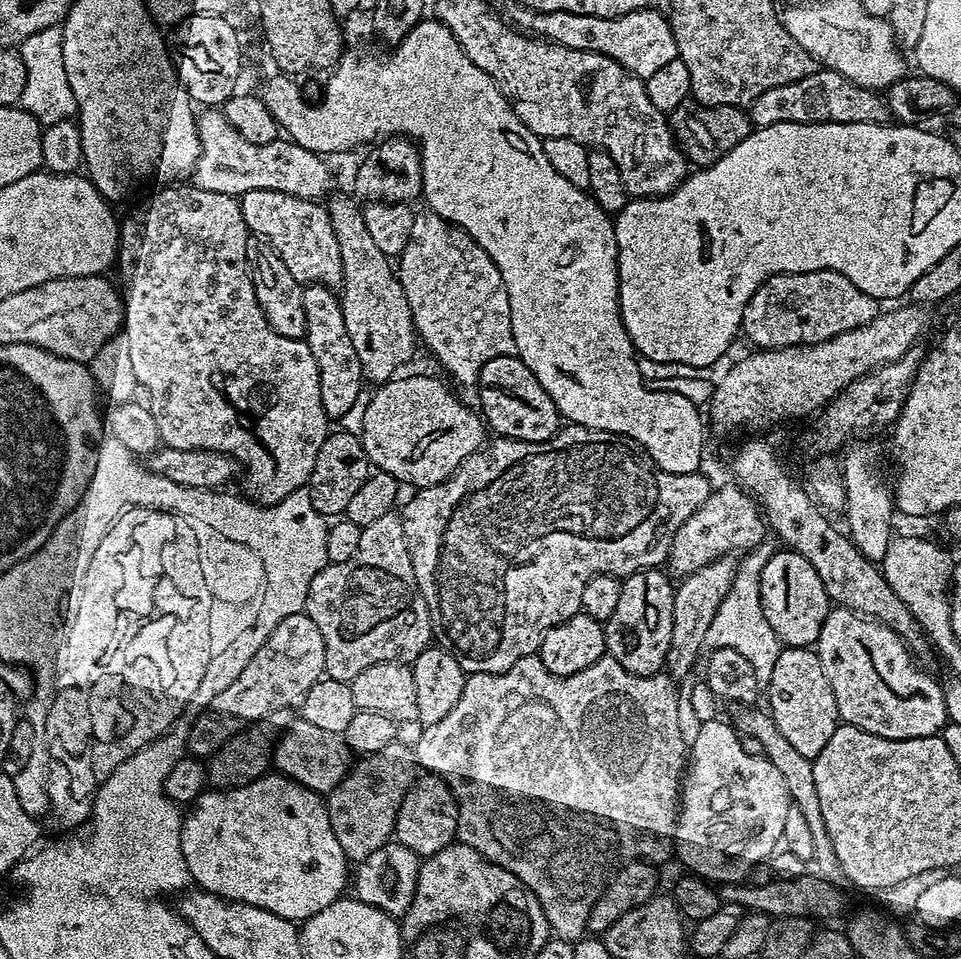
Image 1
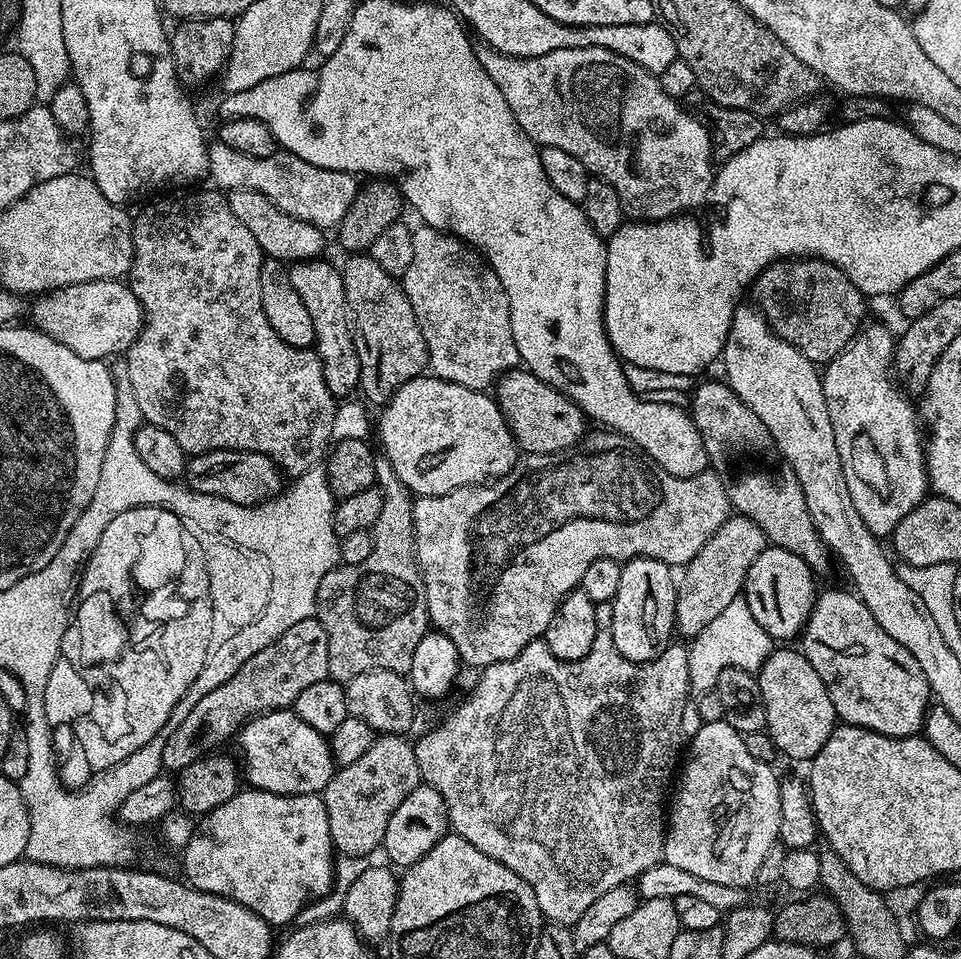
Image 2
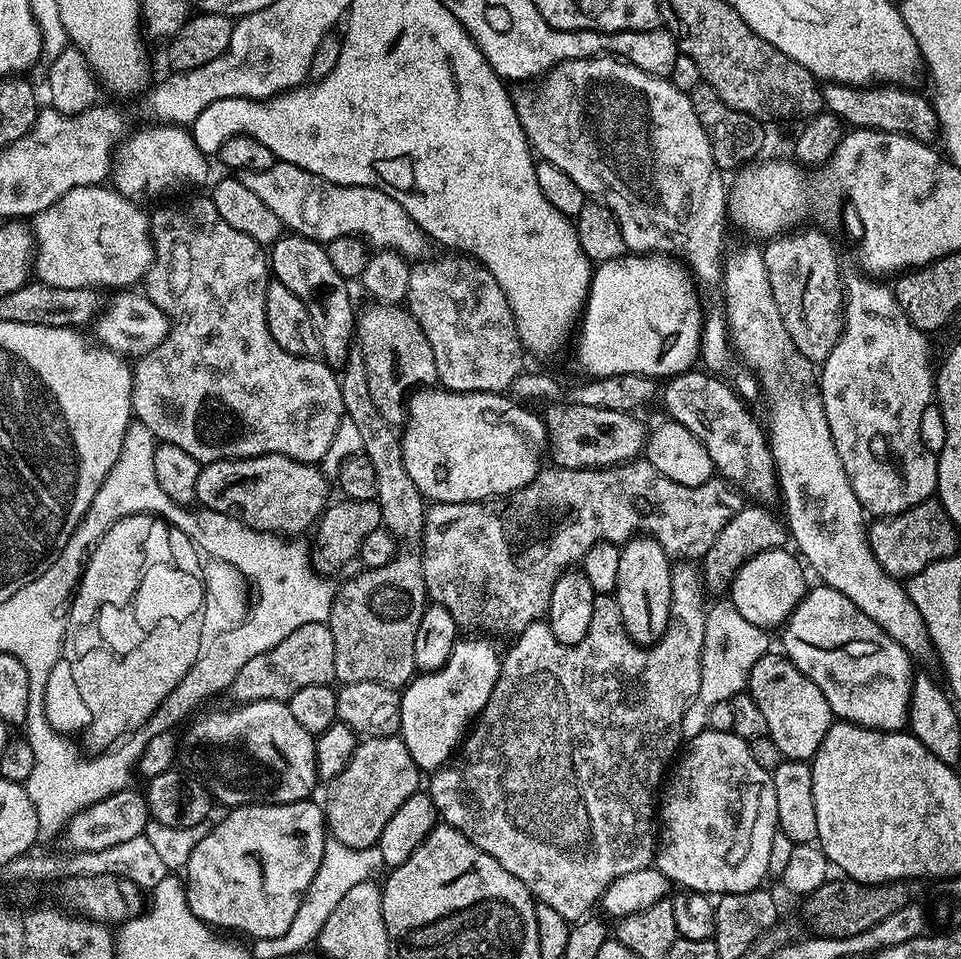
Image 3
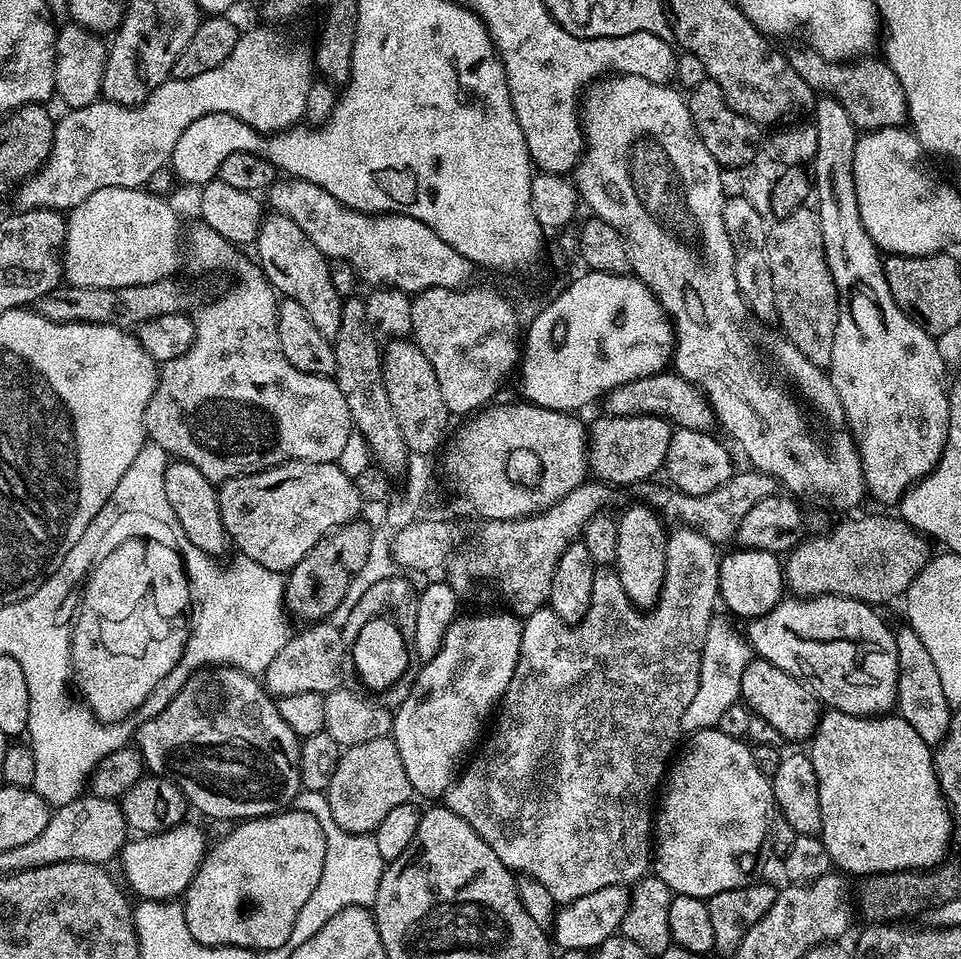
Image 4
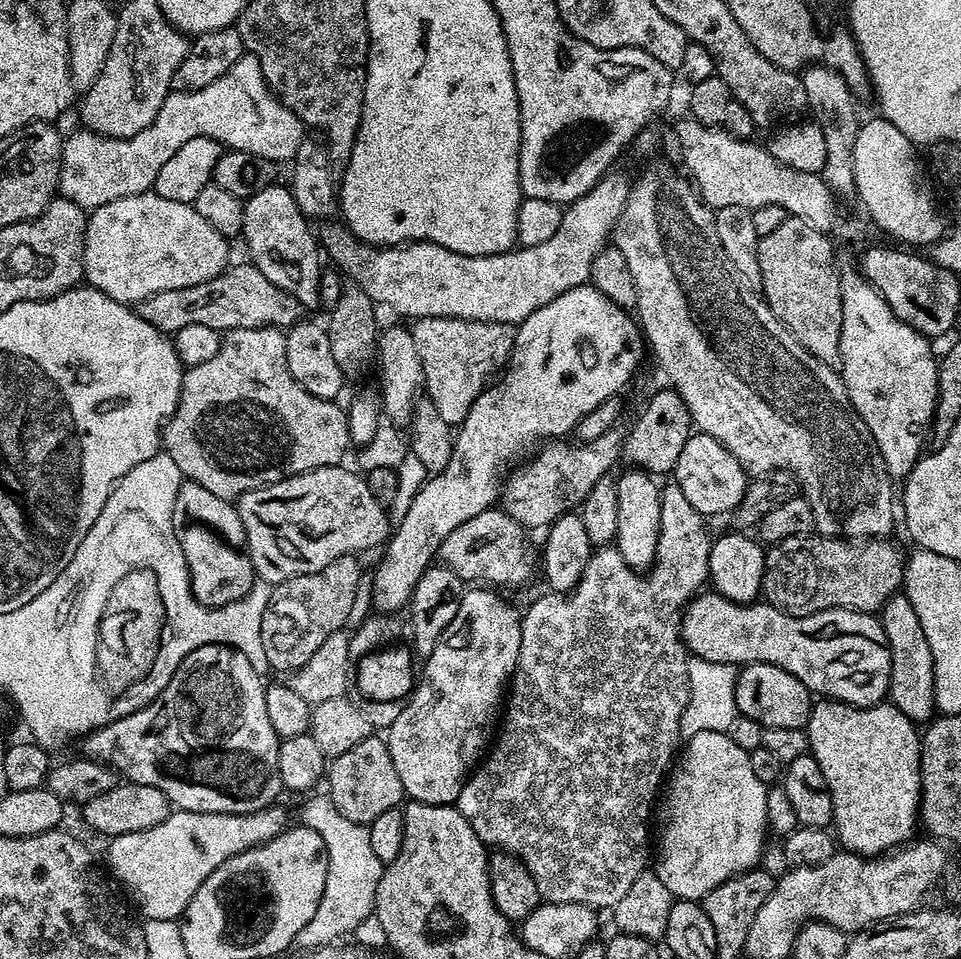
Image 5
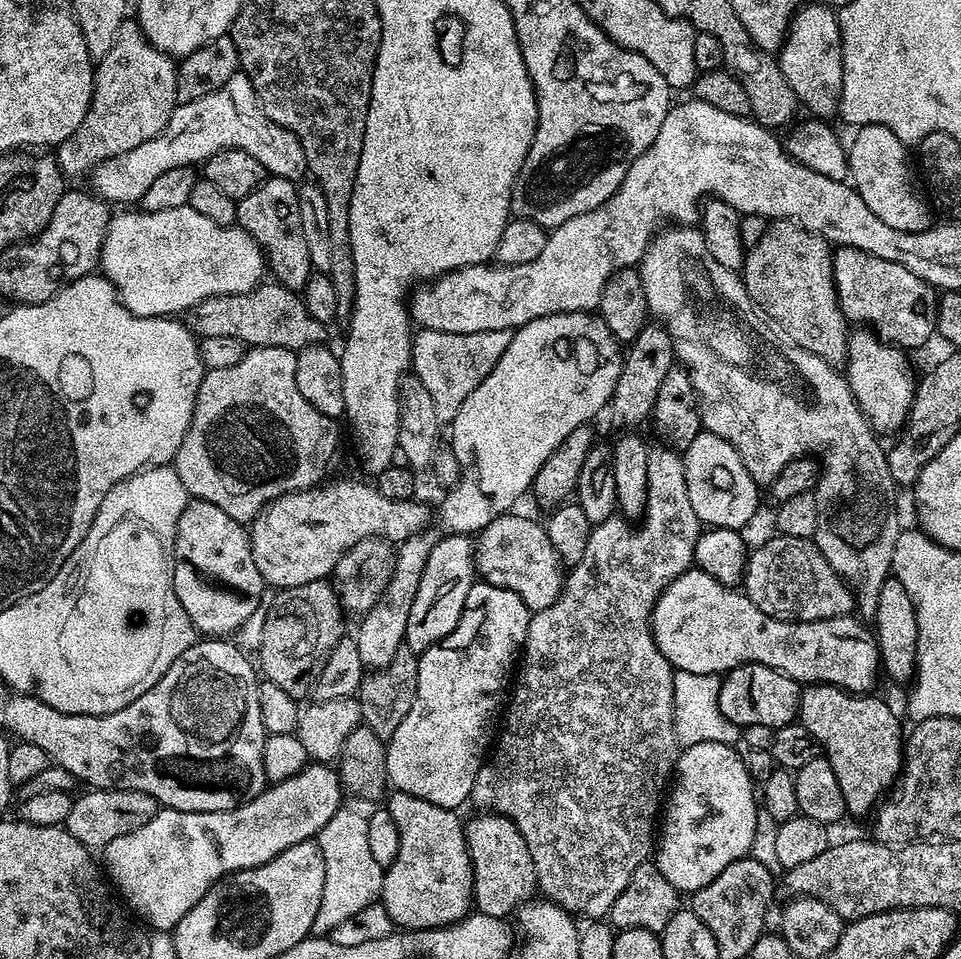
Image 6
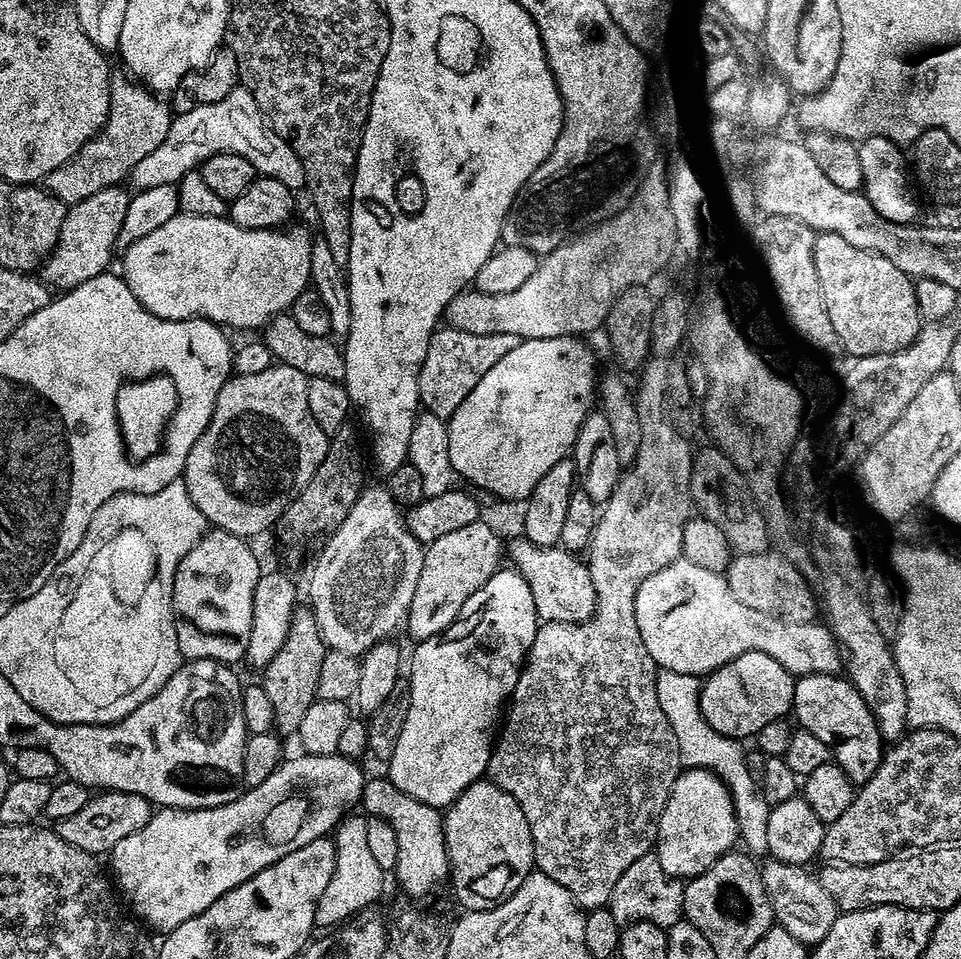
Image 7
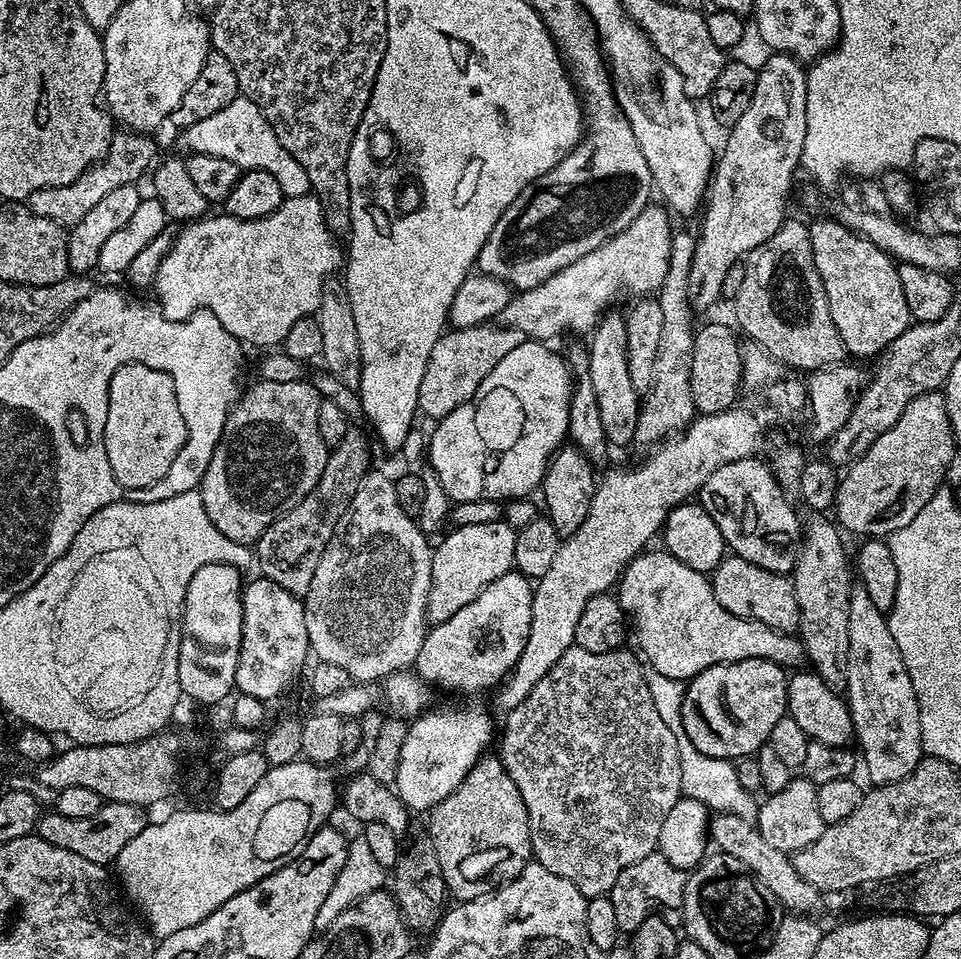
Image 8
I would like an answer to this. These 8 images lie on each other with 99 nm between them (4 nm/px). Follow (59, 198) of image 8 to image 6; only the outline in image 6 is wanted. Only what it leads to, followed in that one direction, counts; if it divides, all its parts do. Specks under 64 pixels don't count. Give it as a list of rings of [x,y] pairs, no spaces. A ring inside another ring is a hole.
[[[125,19],[118,38],[114,38],[114,46],[95,65],[94,94],[82,126],[55,149],[65,177],[87,177],[111,156],[126,154],[126,150],[134,150],[134,146],[142,146],[142,142],[150,142],[150,138],[158,135],[176,109],[177,67],[173,57],[148,42],[135,19]]]

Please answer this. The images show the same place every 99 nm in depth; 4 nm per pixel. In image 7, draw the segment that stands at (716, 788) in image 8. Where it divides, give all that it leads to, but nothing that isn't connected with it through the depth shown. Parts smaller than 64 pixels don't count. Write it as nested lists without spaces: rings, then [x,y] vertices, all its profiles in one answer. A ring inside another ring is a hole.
[[[663,670],[656,673],[658,706],[662,706],[662,714],[666,714],[666,718],[670,722],[670,730],[674,730],[681,765],[684,768],[706,768],[710,772],[715,772],[727,784],[728,793],[732,795],[734,802],[739,843],[753,857],[763,857],[768,850],[766,822],[770,806],[760,793],[760,786],[754,782],[754,778],[750,778],[750,774],[746,770],[745,745],[739,740],[732,739],[731,736],[718,734],[718,730],[714,730],[710,726],[710,722],[706,722],[704,712],[700,708],[701,687],[702,680],[698,676]]]

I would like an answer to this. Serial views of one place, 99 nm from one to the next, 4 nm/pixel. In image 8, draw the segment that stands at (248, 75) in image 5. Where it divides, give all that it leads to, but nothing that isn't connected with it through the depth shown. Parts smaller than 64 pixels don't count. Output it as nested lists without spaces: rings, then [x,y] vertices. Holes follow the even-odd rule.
[[[243,94],[237,96],[234,102],[230,102],[230,106],[222,106],[222,110],[218,110],[218,114],[210,114],[210,118],[202,118],[202,122],[194,122],[194,126],[183,129],[179,136],[180,144],[186,150],[185,153],[218,154],[218,158],[230,158],[230,162],[234,162],[242,170],[250,168],[266,170],[266,174],[273,176],[277,180],[278,186],[282,186],[285,197],[306,196],[312,191],[310,178],[306,178],[306,170],[302,166],[298,166],[298,158],[294,158],[294,154],[290,154],[290,150],[281,146],[260,107]]]

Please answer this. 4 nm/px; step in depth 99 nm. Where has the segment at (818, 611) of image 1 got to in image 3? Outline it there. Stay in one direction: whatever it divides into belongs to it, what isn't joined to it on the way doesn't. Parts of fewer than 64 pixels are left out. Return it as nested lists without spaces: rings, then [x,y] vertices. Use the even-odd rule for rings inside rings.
[[[783,546],[758,553],[741,566],[731,583],[730,603],[736,607],[738,614],[742,614],[742,618],[765,630],[779,629],[796,609],[806,591],[805,565],[787,550],[788,548]]]

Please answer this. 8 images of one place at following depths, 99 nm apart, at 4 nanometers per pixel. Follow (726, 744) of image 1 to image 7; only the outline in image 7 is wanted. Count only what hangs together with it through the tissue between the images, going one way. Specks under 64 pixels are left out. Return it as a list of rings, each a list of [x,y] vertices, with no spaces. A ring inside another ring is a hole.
[[[684,768],[660,815],[654,854],[662,862],[662,870],[677,878],[697,876],[733,851],[737,840],[734,802],[727,784],[706,768]]]

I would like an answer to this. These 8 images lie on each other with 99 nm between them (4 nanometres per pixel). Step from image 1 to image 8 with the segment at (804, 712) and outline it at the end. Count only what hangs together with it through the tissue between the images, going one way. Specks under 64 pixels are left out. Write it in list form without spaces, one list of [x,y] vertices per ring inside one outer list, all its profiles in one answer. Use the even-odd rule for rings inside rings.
[[[739,660],[733,664],[715,664],[687,681],[682,698],[682,726],[702,754],[731,760],[751,756],[765,747],[770,730],[786,715],[788,710],[788,676],[785,669],[769,660]]]

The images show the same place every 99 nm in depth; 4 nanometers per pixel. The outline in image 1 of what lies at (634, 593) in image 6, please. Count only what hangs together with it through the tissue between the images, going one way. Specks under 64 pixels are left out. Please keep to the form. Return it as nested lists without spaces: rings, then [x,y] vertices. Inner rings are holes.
[[[605,654],[598,662],[594,662],[590,666],[586,666],[586,670],[578,670],[578,674],[570,674],[569,676],[555,676],[550,674],[550,670],[546,670],[546,666],[542,666],[539,655],[527,656],[518,662],[514,662],[514,666],[510,666],[510,670],[505,672],[473,672],[464,681],[464,689],[462,690],[462,698],[458,698],[458,706],[454,706],[454,710],[450,710],[450,714],[446,714],[446,718],[442,718],[442,722],[429,724],[423,729],[424,733],[417,738],[414,743],[414,751],[416,753],[416,763],[425,773],[438,776],[445,780],[452,787],[452,792],[456,796],[456,802],[460,805],[460,814],[458,816],[458,826],[456,834],[459,843],[470,846],[474,850],[478,850],[478,854],[482,854],[490,862],[494,862],[498,866],[502,866],[506,870],[510,870],[510,874],[515,876],[526,885],[529,890],[536,895],[536,901],[542,906],[544,916],[548,919],[549,929],[559,939],[569,942],[579,942],[585,939],[588,932],[588,919],[590,918],[590,910],[594,910],[594,906],[598,902],[598,898],[604,893],[604,886],[610,876],[610,868],[608,872],[608,859],[612,856],[616,844],[648,844],[648,848],[654,855],[660,856],[668,848],[668,840],[673,839],[676,822],[678,819],[678,805],[680,803],[680,790],[682,787],[682,777],[686,771],[686,736],[684,740],[684,732],[680,729],[680,708],[682,712],[682,704],[676,701],[676,688],[671,676],[667,674],[657,674],[655,676],[635,676],[630,674],[630,670],[626,670],[613,656]]]

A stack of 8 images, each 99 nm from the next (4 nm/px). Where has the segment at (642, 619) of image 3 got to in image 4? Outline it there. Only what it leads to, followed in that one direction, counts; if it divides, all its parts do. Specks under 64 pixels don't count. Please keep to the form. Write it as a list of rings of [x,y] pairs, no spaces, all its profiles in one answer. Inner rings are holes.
[[[647,503],[632,504],[624,513],[619,513],[616,529],[618,530],[618,554],[614,570],[622,582],[622,590],[626,590],[626,598],[641,610],[647,610],[660,600],[660,591],[666,570],[666,546],[668,545],[668,532],[664,528],[665,521],[661,519],[655,508]]]

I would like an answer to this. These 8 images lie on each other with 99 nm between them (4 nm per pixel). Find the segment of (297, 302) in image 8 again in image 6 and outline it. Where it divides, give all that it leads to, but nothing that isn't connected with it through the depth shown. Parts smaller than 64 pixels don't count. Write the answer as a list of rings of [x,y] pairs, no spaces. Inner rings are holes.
[[[187,204],[174,210],[117,212],[108,221],[98,268],[135,316],[172,318],[206,298],[254,290],[265,279],[264,251],[239,226],[218,226]]]

